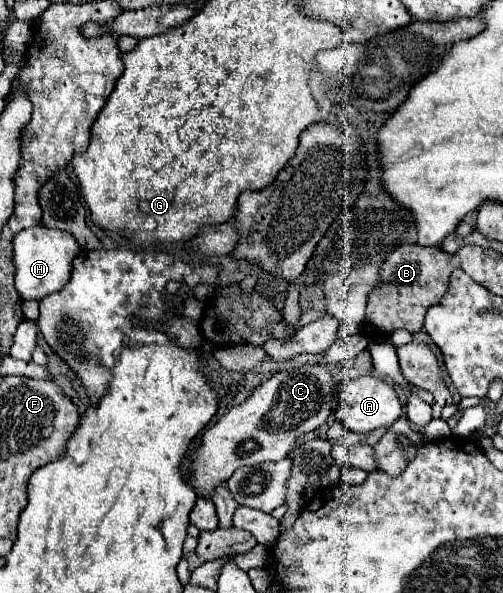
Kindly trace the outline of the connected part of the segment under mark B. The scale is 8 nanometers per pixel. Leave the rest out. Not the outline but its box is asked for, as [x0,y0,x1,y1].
[365,244,459,334]

